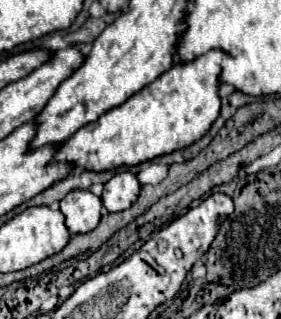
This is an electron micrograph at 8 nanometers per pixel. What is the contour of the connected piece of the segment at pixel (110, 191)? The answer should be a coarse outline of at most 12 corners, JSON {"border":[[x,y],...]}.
{"border":[[120,171],[104,185],[102,203],[112,213],[138,199],[140,183]]}

